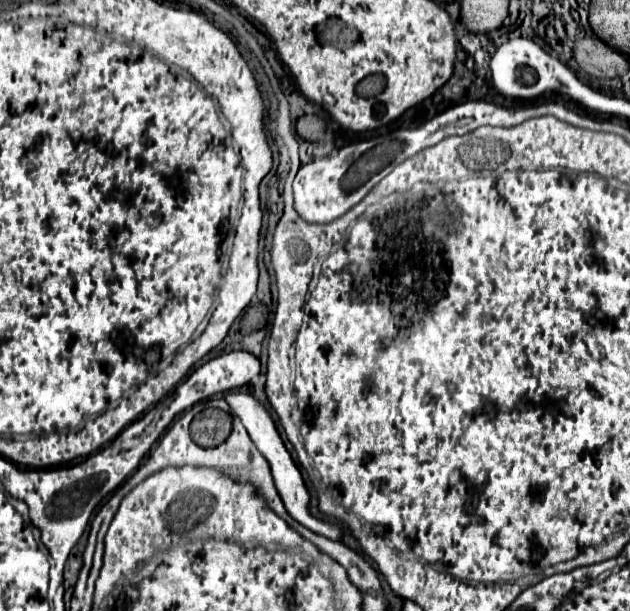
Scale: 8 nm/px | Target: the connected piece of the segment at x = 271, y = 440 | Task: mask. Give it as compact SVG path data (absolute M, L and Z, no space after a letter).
M226 393L224 399L226 399L226 403L232 407L232 411L242 419L244 427L248 429L248 435L252 437L252 441L256 443L256 447L260 449L260 453L268 459L268 463L270 463L270 467L272 467L274 481L276 481L276 489L278 489L278 493L280 493L280 497L282 497L282 501L284 501L286 511L288 511L300 525L312 529L314 533L324 535L324 537L328 537L328 539L332 539L332 541L342 541L342 527L340 527L338 523L330 523L330 521L326 521L326 519L318 519L318 517L314 517L314 515L310 513L310 507L308 507L308 505L310 505L310 491L308 491L308 487L306 487L306 483L304 483L304 479L302 479L300 469L296 467L296 463L292 461L290 453L286 451L284 443L282 443L282 437L280 437L280 433L278 433L278 429L276 429L276 425L274 425L274 421L272 421L268 409L266 409L260 401L256 401L250 393Z

